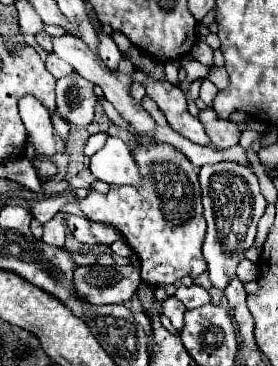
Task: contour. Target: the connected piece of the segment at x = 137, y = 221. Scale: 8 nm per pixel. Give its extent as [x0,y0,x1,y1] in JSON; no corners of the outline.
[32,143,206,285]

